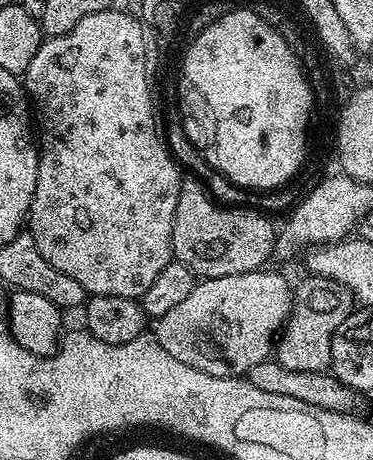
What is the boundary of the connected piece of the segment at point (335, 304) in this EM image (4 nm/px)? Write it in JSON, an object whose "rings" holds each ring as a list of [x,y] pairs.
{"rings":[[[327,279],[307,280],[302,282],[300,286],[298,284],[295,286],[292,294],[292,310],[288,312],[288,319],[285,321],[284,328],[274,345],[274,360],[290,371],[322,373],[331,366],[332,340],[338,331],[338,327],[342,327],[342,323],[346,323],[346,319],[351,315],[354,301],[334,281]]]}

